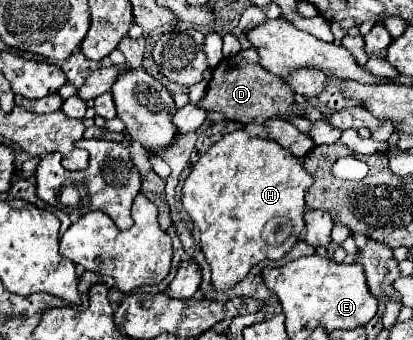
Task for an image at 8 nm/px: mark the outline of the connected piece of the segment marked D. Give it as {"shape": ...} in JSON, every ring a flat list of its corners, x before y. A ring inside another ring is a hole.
{"shape":[[254,48,240,50,238,54,224,58,212,72,212,80,208,84,206,96,198,102,200,108,212,114,220,114,226,120,234,120,240,124,260,124,264,126,272,118,290,120,300,118,294,112,294,90,284,84,284,80,268,74,258,60,258,52]]}

